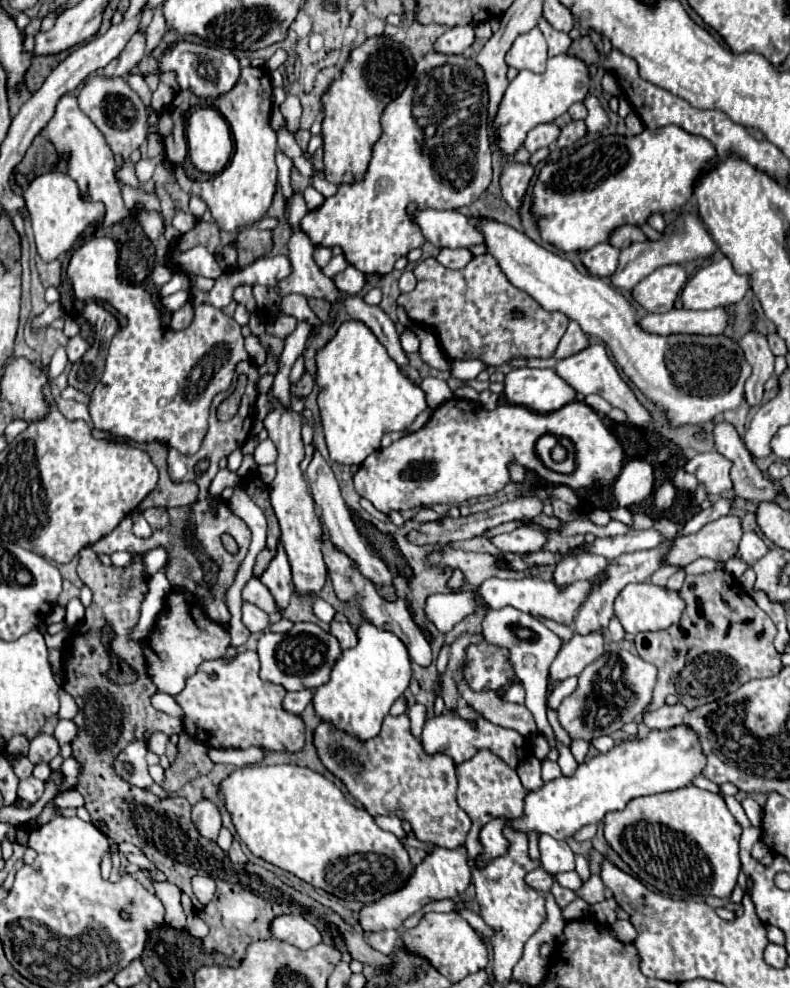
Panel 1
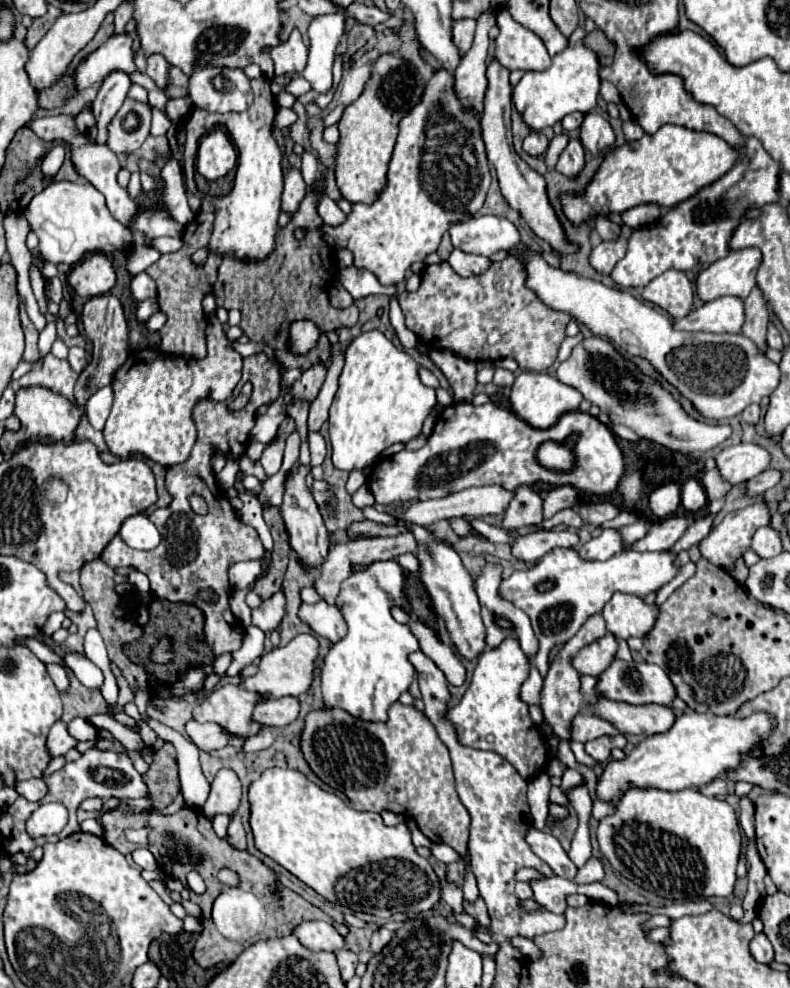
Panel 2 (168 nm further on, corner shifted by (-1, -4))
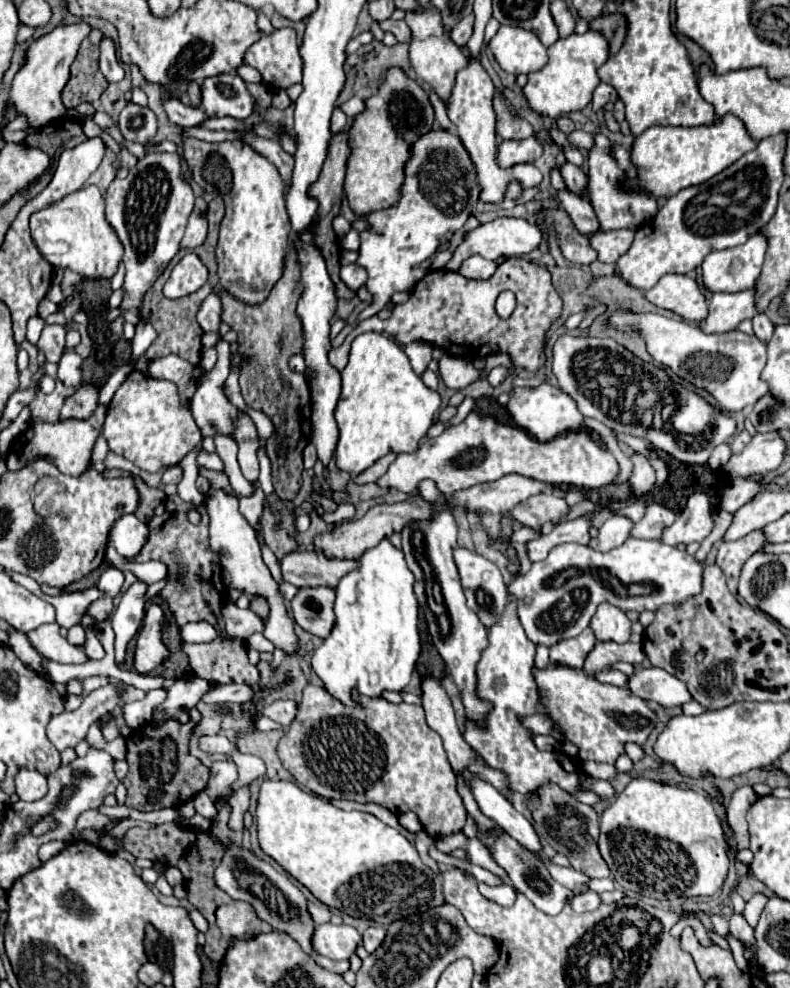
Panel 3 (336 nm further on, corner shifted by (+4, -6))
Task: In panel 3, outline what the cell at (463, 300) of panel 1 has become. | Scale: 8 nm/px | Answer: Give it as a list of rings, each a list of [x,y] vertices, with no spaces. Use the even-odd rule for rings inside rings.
[[[507,259],[487,281],[473,281],[457,271],[429,271],[411,291],[411,297],[403,305],[395,305],[393,315],[381,321],[377,315],[361,321],[343,341],[341,347],[331,349],[329,361],[341,371],[347,365],[347,355],[353,339],[367,332],[389,333],[401,345],[411,341],[425,341],[429,345],[445,349],[449,355],[463,359],[483,359],[495,351],[507,351],[513,357],[517,369],[539,371],[545,363],[545,331],[561,315],[561,299],[551,285],[551,275],[545,267],[527,259]],[[501,291],[513,291],[517,297],[517,309],[503,321],[495,313],[495,299]]]

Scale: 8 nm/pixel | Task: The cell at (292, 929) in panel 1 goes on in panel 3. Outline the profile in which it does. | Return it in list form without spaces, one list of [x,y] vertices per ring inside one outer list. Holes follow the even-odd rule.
[[[317,925],[313,933],[313,947],[319,955],[325,955],[329,959],[349,959],[357,945],[361,943],[361,935],[351,925]]]

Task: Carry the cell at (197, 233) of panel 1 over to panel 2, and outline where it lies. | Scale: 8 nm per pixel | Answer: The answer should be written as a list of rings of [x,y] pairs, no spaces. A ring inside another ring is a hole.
[[[198,213],[192,223],[184,227],[182,241],[184,245],[168,255],[162,255],[156,263],[152,263],[146,273],[156,281],[158,285],[158,303],[160,309],[168,315],[166,325],[160,329],[160,349],[170,355],[186,355],[186,357],[204,357],[206,355],[206,341],[204,341],[204,329],[206,329],[206,315],[202,311],[202,297],[212,289],[216,281],[218,267],[222,263],[222,257],[218,253],[208,253],[204,265],[194,265],[192,255],[210,243],[210,233],[214,225],[214,213]]]

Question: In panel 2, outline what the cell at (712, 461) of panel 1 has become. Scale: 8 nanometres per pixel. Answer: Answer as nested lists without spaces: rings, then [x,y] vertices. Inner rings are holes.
[[[738,443],[732,447],[724,447],[714,455],[714,461],[724,481],[728,481],[730,485],[740,485],[762,473],[770,463],[770,455],[758,445]]]

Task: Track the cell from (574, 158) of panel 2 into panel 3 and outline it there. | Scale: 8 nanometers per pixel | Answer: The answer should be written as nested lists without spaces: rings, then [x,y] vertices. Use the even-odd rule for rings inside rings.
[[[565,163],[565,165],[561,167],[561,175],[563,175],[565,185],[567,185],[567,189],[569,189],[571,193],[575,193],[575,195],[579,195],[579,197],[585,197],[585,189],[587,189],[589,179],[587,179],[587,175],[585,175],[579,167],[575,167],[575,165],[571,165],[571,163]]]

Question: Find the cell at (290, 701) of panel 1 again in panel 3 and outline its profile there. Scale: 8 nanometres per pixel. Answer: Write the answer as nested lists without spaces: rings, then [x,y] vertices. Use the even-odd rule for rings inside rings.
[[[279,699],[271,705],[267,705],[263,709],[263,715],[269,715],[269,719],[273,719],[283,729],[287,729],[291,725],[291,721],[295,719],[295,715],[297,715],[297,703],[291,701],[291,699]]]

